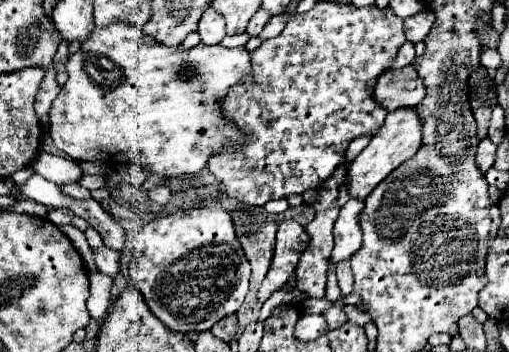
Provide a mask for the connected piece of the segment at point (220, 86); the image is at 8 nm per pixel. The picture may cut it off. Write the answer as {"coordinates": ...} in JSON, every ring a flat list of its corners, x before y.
{"coordinates":[[112,22,104,28,96,26,92,30,92,34,84,40,84,44,80,46,80,50,76,54,70,56,66,70,68,70,68,82,66,86,60,90,58,98,54,100,52,108,50,108,50,138,56,144,58,150,66,152,72,160,76,162,84,162,84,160,102,160,104,162,104,152,114,156,118,162,124,162,124,156,128,156,130,160,134,160,136,164,140,164,142,168,150,170,152,174,160,174,160,176,180,176,180,174,198,174,210,160,212,152,222,150,224,144,242,144,244,134,224,118,222,114,222,98,228,94,230,86,238,84,244,76,250,74,250,52,246,48,222,48,220,44,216,46,206,46,206,44,198,44,192,50,184,50,182,46,162,46,162,44,146,44,142,40,148,40,146,36,140,36,140,30,128,22]]}

